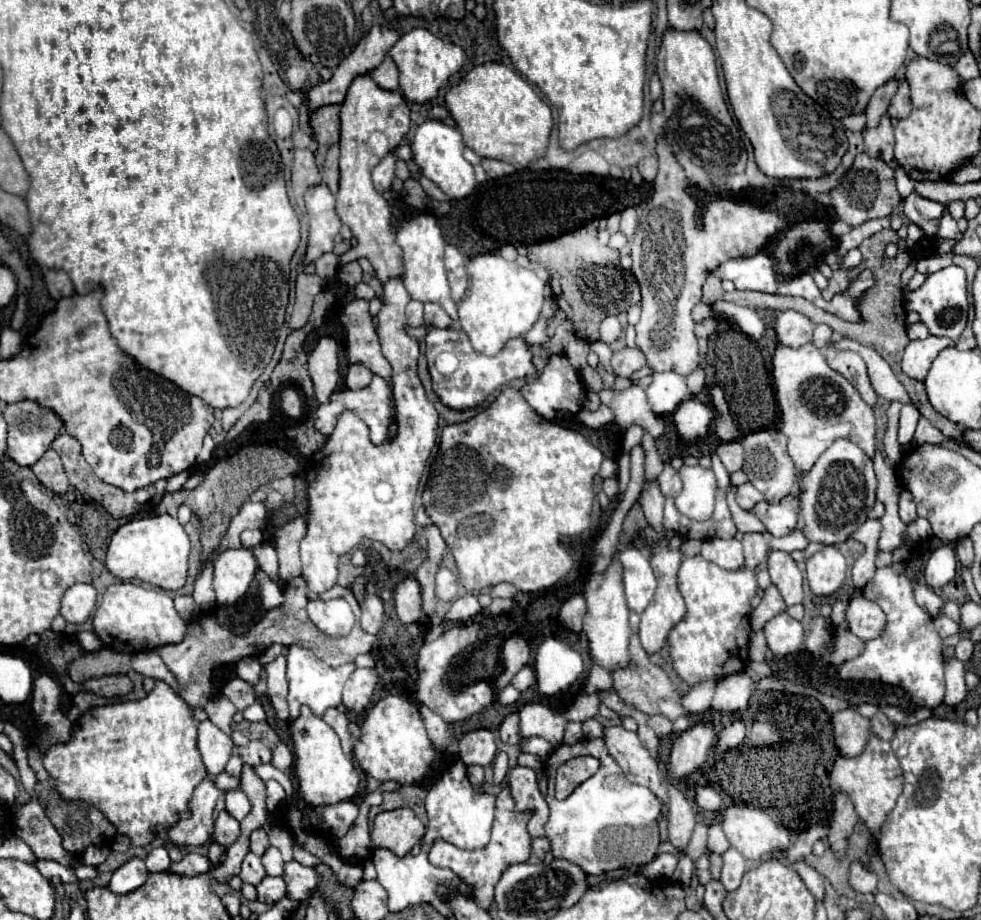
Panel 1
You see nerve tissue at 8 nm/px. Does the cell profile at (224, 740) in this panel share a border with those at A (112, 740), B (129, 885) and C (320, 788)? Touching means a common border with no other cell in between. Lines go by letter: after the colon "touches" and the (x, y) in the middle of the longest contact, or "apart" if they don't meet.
A: touches (200, 752)
B: apart
C: apart

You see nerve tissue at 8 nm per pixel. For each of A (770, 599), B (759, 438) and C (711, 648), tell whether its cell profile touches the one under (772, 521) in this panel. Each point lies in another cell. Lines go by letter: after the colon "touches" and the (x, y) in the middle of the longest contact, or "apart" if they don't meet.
A: apart
B: touches (779, 501)
C: touches (780, 536)

